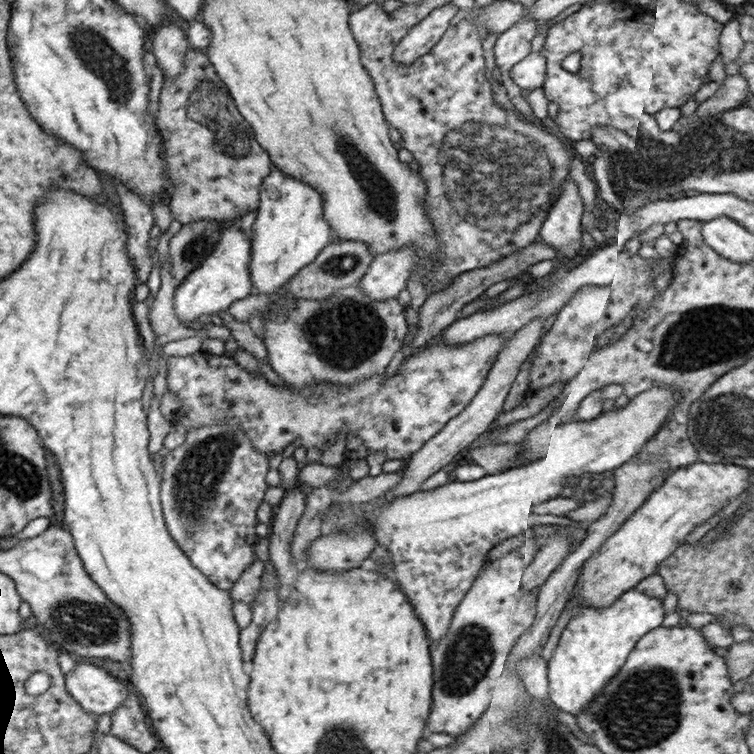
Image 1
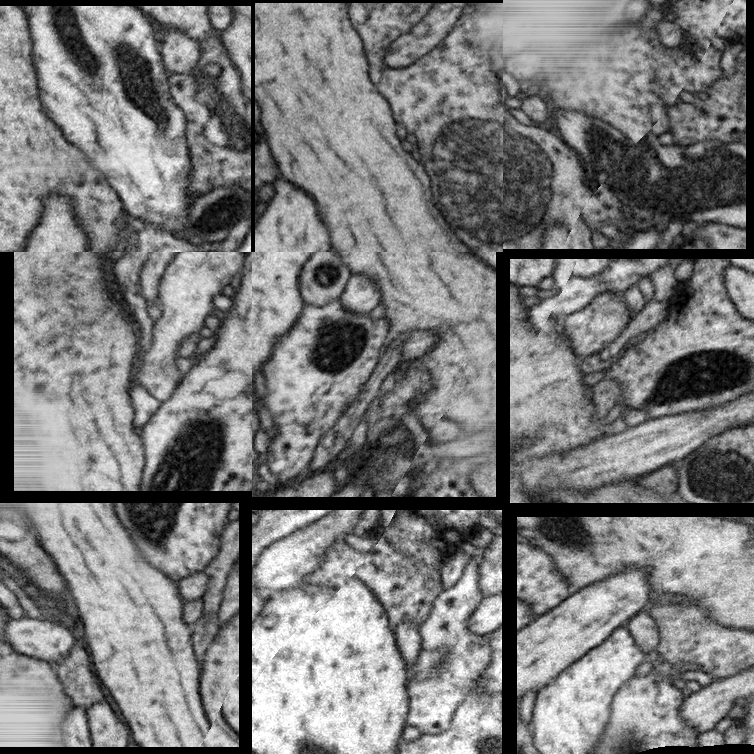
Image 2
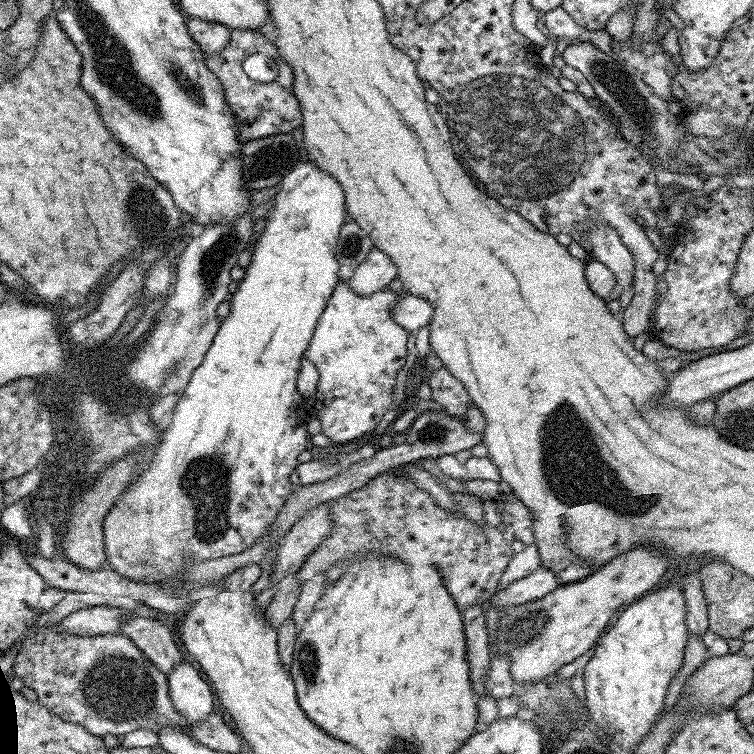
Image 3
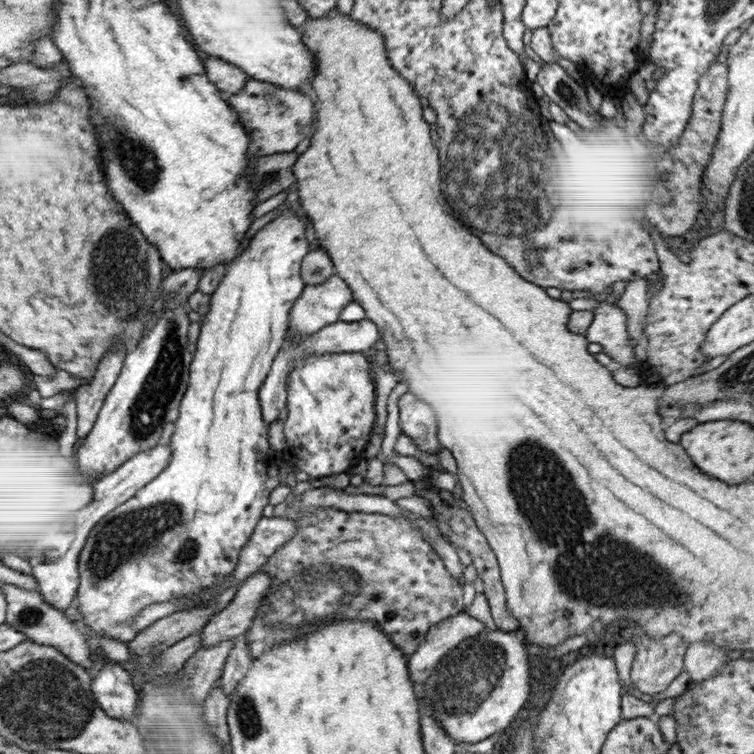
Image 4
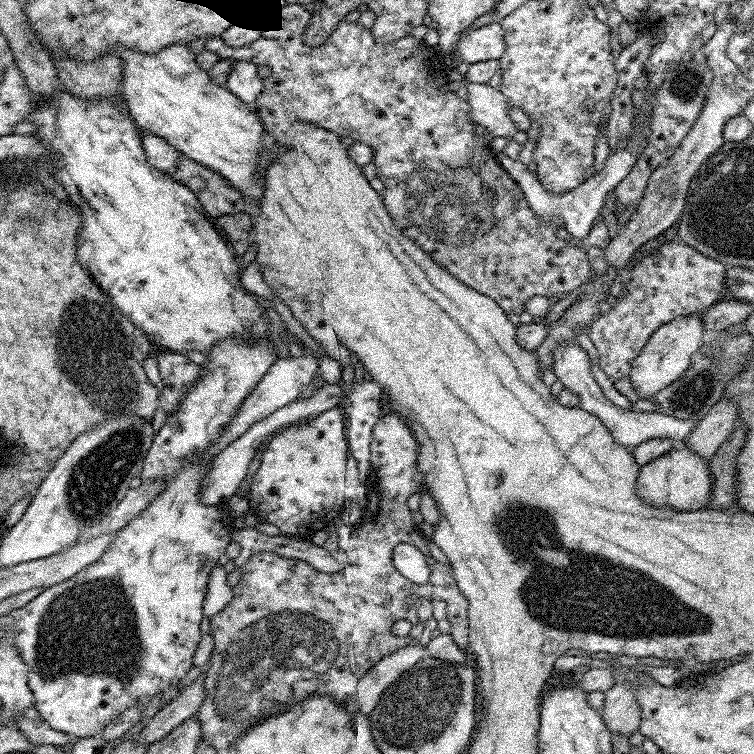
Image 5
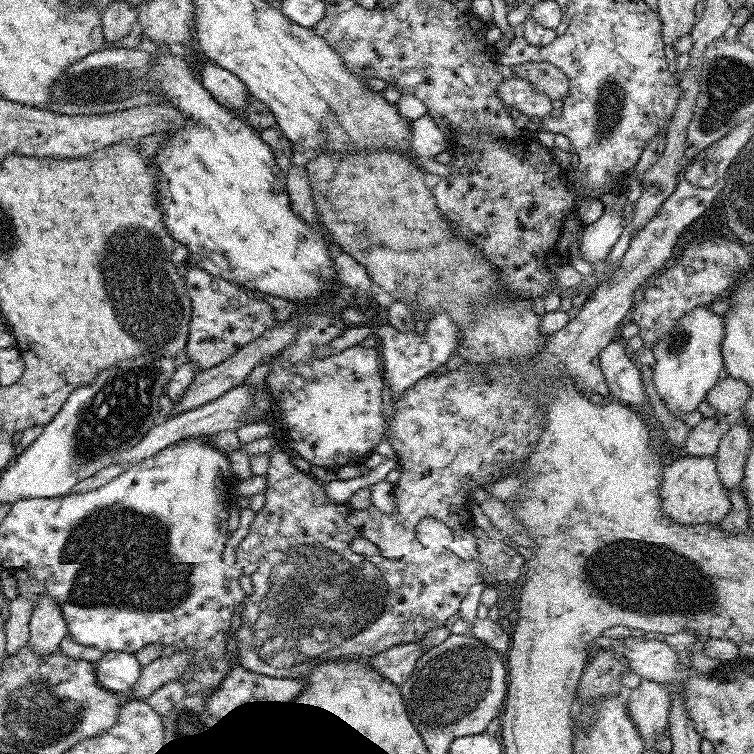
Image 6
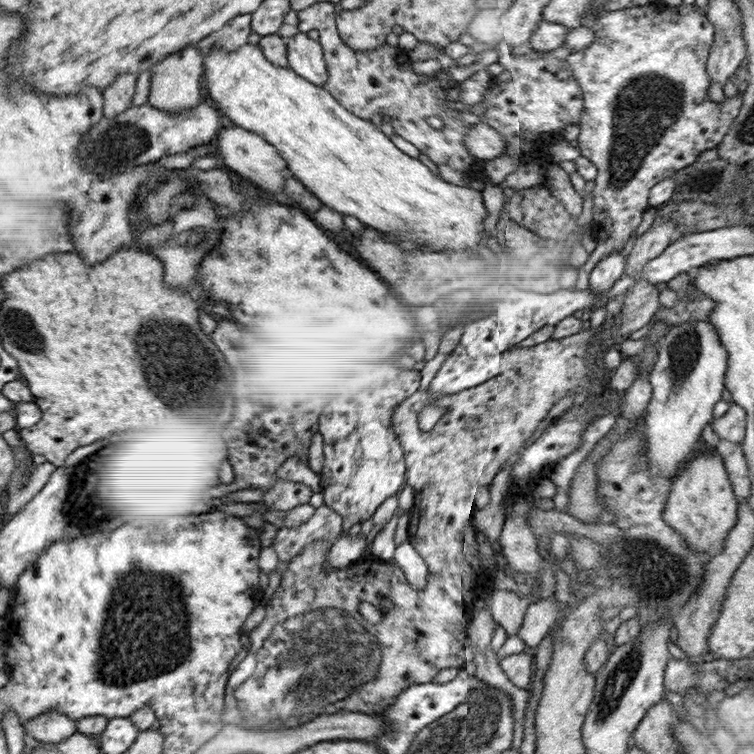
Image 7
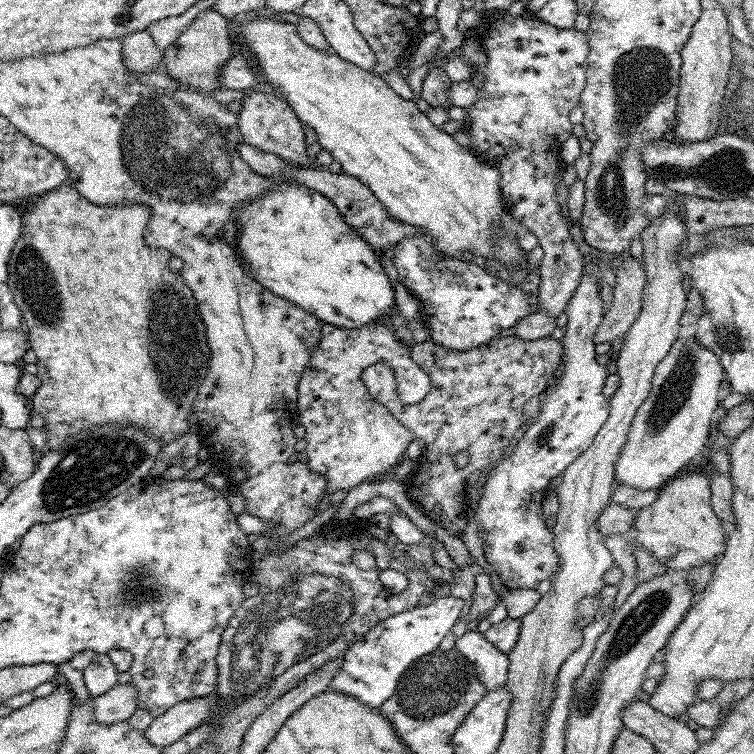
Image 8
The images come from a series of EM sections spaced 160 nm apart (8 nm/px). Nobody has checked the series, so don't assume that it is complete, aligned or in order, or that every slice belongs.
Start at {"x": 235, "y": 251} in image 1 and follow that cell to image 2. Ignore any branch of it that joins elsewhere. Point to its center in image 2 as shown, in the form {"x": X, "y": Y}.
{"x": 198, "y": 272}

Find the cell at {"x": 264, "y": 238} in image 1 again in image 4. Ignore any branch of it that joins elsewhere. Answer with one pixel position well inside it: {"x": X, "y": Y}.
{"x": 180, "y": 537}

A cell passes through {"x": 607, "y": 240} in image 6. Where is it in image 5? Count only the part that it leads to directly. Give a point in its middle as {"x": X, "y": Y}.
{"x": 578, "y": 208}

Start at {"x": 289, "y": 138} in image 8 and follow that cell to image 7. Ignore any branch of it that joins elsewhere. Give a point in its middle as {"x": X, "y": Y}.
{"x": 250, "y": 155}

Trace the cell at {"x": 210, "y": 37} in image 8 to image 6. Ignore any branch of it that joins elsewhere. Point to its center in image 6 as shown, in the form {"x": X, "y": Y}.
{"x": 170, "y": 19}

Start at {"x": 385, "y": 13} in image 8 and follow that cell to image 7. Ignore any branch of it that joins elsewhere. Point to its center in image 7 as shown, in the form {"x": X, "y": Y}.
{"x": 386, "y": 83}

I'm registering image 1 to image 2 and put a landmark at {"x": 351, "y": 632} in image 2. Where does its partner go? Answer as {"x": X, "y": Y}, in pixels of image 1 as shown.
{"x": 379, "y": 640}

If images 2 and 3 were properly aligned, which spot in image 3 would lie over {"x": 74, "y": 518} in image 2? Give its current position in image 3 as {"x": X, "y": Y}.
{"x": 132, "y": 500}

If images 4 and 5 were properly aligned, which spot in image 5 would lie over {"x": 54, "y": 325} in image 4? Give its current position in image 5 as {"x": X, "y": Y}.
{"x": 11, "y": 381}

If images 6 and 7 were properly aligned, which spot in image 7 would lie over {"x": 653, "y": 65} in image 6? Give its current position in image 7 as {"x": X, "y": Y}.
{"x": 694, "y": 82}

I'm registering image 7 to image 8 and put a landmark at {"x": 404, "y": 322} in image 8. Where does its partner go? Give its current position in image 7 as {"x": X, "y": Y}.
{"x": 434, "y": 358}

